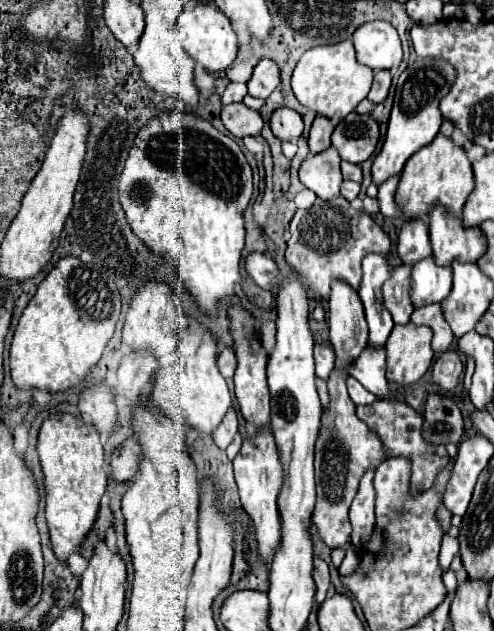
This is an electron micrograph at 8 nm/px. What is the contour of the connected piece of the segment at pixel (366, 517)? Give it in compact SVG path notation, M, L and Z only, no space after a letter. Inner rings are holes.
M368 470L362 480L358 494L350 506L352 522L352 546L362 548L369 541L375 526L375 490L373 486L374 470Z

